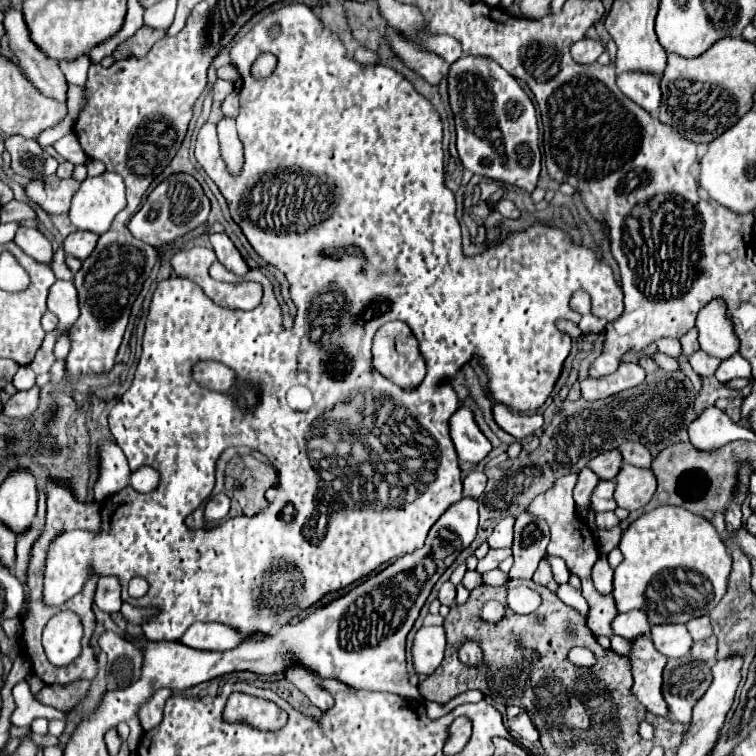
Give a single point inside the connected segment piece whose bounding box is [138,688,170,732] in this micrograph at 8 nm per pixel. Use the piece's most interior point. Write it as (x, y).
(150, 714)

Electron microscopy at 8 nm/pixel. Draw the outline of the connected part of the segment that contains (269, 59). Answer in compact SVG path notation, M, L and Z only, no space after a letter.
M262 54L256 60L256 66L252 66L252 74L256 74L256 78L266 78L276 66L276 58L272 54Z

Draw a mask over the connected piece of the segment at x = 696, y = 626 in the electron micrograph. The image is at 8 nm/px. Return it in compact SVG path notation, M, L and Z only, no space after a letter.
M700 616L700 618L692 618L692 622L686 624L688 632L692 634L692 640L706 640L712 636L712 624L708 616Z

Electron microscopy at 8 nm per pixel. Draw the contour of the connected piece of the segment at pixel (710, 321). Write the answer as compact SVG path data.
M714 298L698 312L696 318L700 348L720 360L738 352L738 338L724 312L726 302L722 298Z

